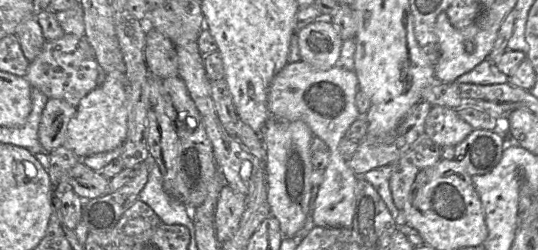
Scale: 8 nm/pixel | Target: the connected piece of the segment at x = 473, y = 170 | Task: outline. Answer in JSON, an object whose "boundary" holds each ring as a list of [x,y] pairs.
{"boundary":[[[473,129],[455,146],[454,159],[472,177],[492,171],[500,162],[507,139],[498,130]]]}

